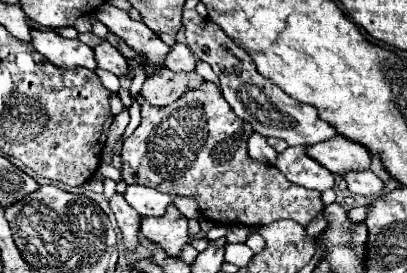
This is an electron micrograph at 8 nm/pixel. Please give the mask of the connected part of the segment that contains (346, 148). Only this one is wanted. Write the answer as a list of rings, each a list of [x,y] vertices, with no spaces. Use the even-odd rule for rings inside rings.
[[[334,136],[332,140],[306,146],[306,154],[332,174],[342,174],[346,170],[368,170],[372,162],[370,152],[362,144],[352,144],[352,140],[346,140],[344,136]]]

